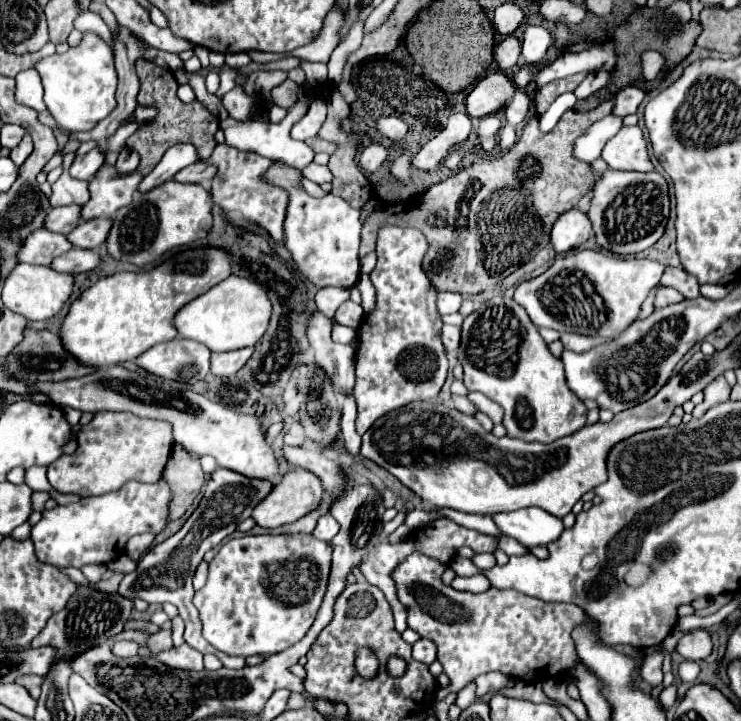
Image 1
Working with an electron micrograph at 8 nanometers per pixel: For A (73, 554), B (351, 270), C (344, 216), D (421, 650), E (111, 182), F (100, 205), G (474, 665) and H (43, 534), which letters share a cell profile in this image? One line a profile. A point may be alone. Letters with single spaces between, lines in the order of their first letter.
A H
B C
D
E F
G

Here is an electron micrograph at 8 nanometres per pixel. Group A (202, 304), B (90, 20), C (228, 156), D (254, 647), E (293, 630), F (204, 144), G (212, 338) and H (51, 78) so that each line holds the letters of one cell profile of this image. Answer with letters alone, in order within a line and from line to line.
A G
B
C
D E
F
H

